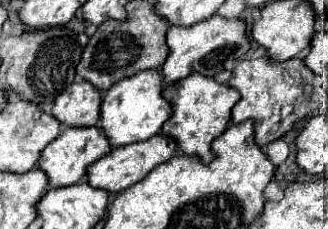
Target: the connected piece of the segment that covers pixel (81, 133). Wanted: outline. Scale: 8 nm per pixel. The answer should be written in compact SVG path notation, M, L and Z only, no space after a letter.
M67 127L61 131L61 135L55 141L51 141L43 149L39 167L47 173L51 187L65 187L83 181L87 175L87 167L109 153L111 147L109 143L105 143L105 135L101 135L99 127Z

